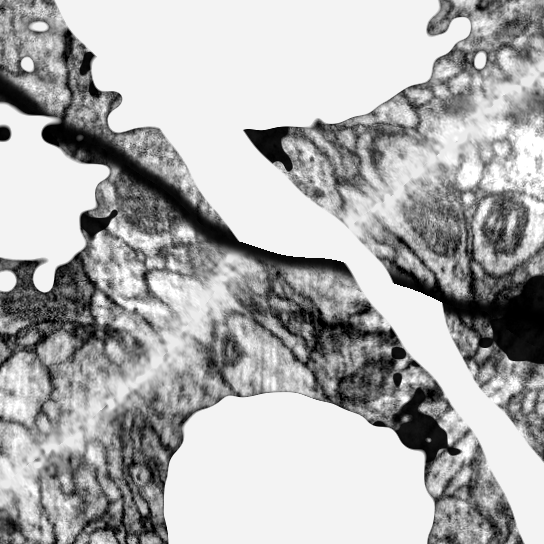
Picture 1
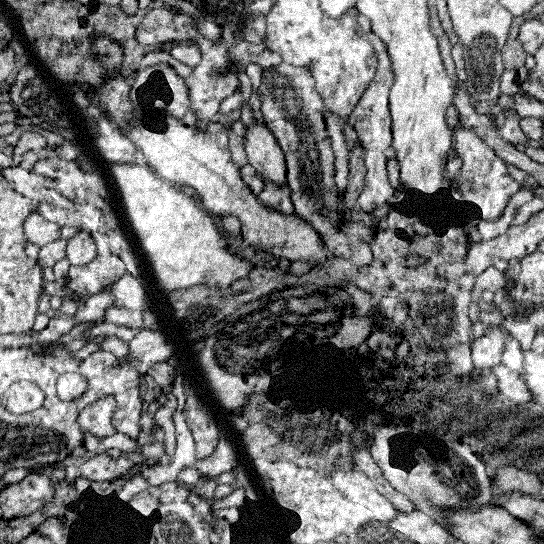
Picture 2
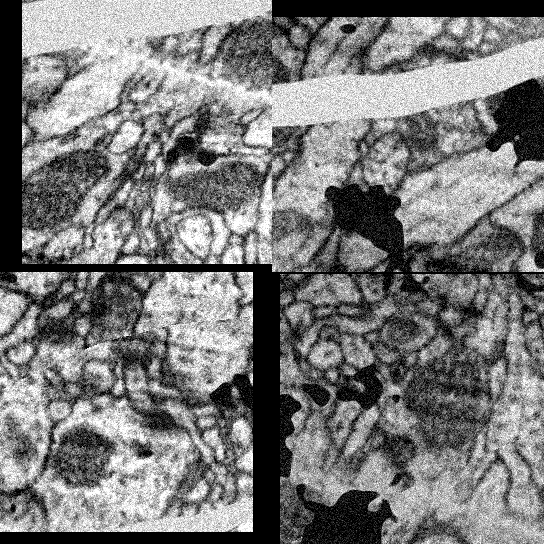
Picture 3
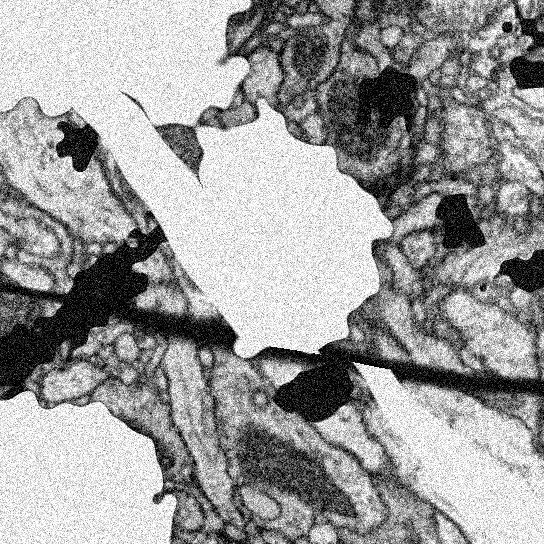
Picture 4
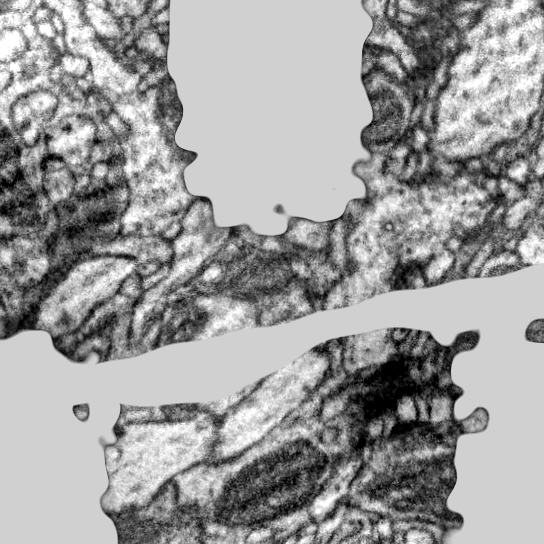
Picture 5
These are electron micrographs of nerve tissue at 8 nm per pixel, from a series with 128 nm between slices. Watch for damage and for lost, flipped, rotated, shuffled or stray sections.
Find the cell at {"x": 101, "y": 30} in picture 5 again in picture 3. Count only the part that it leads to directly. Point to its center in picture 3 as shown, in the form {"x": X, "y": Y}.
{"x": 334, "y": 287}

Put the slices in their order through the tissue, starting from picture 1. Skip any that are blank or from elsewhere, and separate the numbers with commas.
1, 3, 5, 4, 2

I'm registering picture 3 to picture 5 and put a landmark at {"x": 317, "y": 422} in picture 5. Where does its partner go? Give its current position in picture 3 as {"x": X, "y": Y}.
{"x": 94, "y": 140}

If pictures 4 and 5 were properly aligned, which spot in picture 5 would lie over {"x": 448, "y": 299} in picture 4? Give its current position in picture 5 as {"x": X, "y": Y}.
{"x": 101, "y": 269}

